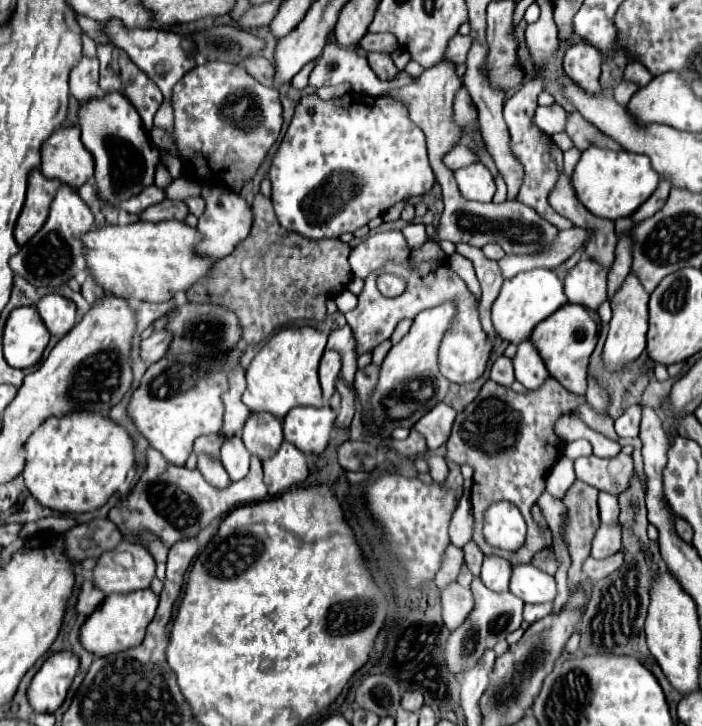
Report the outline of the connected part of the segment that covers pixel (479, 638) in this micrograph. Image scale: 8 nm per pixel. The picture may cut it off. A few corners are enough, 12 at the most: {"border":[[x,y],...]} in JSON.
{"border":[[472,581],[474,609],[444,647],[454,675],[518,629],[524,601]]}

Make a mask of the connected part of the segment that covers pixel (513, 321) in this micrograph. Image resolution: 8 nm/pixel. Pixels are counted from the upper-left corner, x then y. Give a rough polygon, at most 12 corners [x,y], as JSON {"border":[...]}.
{"border":[[552,269],[504,281],[492,307],[502,339],[520,343],[566,303]]}

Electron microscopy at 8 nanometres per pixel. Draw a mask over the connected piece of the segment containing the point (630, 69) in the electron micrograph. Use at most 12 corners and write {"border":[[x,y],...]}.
{"border":[[630,63],[624,81],[640,87],[652,81],[652,73],[642,63]]}

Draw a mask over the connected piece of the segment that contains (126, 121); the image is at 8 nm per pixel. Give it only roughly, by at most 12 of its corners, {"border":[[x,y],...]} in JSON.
{"border":[[118,91],[78,109],[96,187],[116,205],[154,183],[158,149]]}

